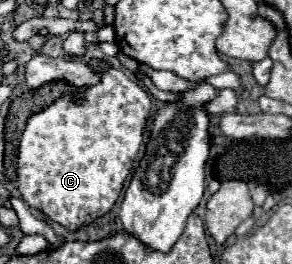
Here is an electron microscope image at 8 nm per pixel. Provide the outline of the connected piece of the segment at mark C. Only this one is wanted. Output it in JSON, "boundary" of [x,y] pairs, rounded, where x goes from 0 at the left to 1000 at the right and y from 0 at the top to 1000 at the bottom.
{"boundary":[[[377,258],[370,273],[349,280],[342,318],[308,326],[308,333],[295,341],[295,356],[288,356],[281,379],[260,379],[260,386],[253,386],[247,364],[212,364],[212,371],[199,371],[171,409],[144,417],[144,424],[130,424],[130,432],[116,432],[116,439],[103,439],[103,455],[96,455],[96,470],[89,470],[89,492],[82,492],[75,523],[68,523],[62,636],[55,636],[55,659],[62,659],[62,727],[68,727],[68,742],[82,750],[82,765],[89,765],[96,780],[110,780],[110,788],[130,788],[137,803],[151,803],[151,818],[158,818],[164,833],[199,841],[199,848],[212,848],[212,856],[233,864],[233,871],[274,871],[274,864],[288,864],[295,848],[322,841],[329,826],[356,818],[356,811],[390,780],[390,765],[397,765],[397,750],[411,742],[411,727],[418,727],[418,712],[425,712],[425,689],[432,689],[432,674],[438,674],[438,659],[445,659],[445,644],[452,644],[452,629],[459,629],[459,606],[466,606],[473,568],[479,568],[486,530],[493,530],[493,492],[500,492],[500,462],[507,462],[507,447],[514,447],[514,424],[521,424],[521,379],[514,379],[514,364],[507,364],[507,348],[500,348],[466,303],[452,303],[432,273],[397,265],[397,258]]]}

